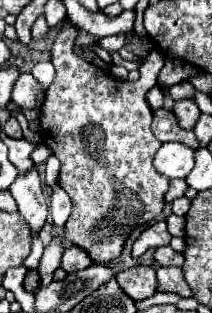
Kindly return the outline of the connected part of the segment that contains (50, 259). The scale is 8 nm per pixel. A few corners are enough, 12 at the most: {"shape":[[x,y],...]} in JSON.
{"shape":[[53,235],[39,263],[41,287],[53,281],[63,257],[63,237]]}

